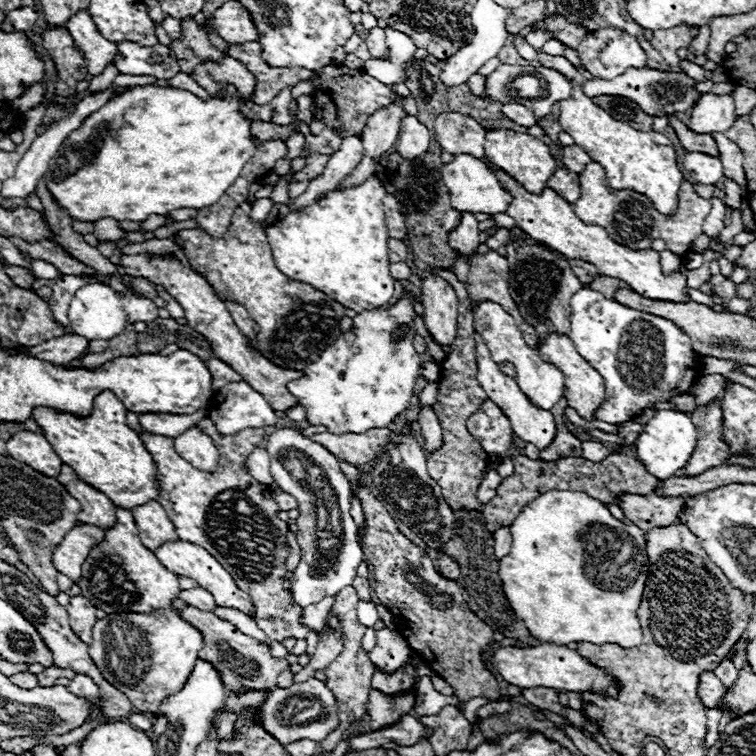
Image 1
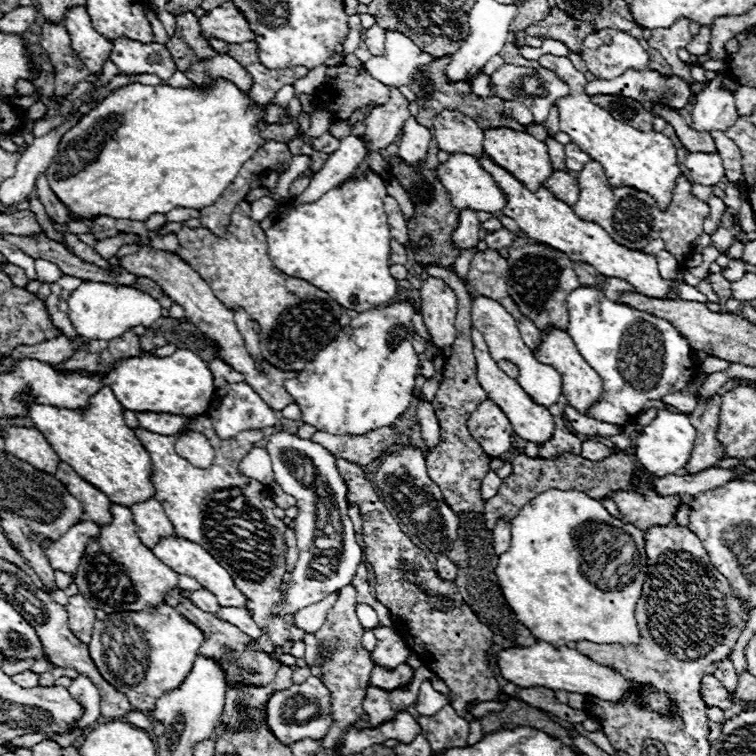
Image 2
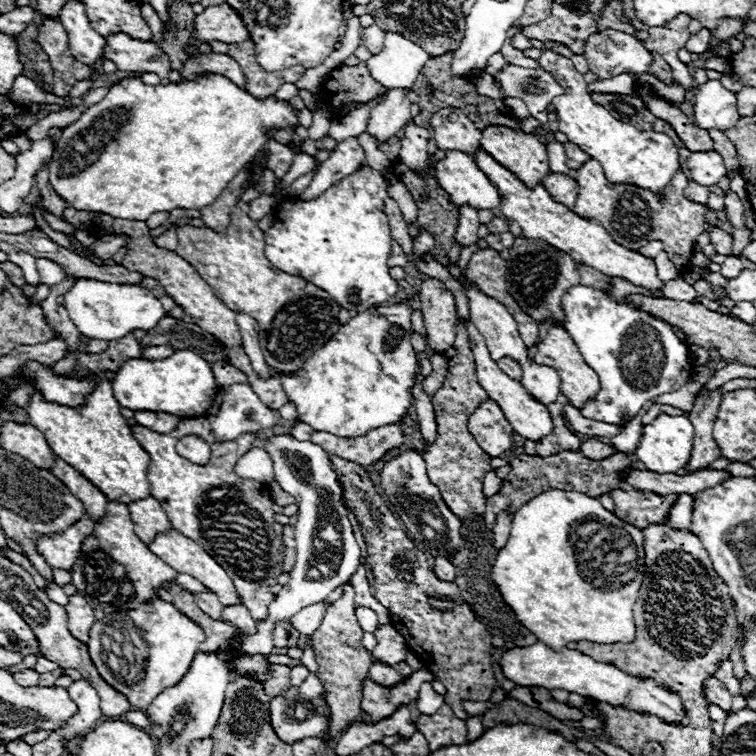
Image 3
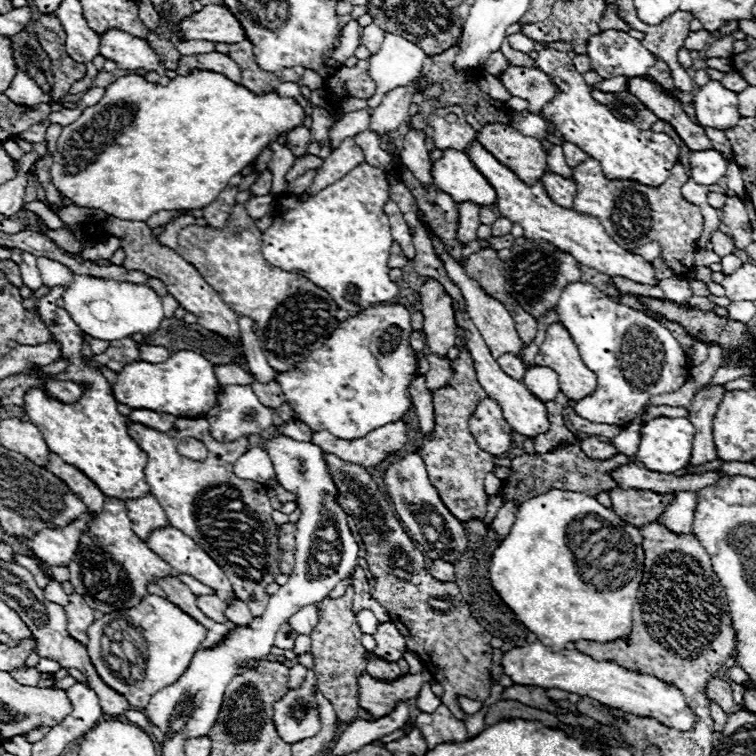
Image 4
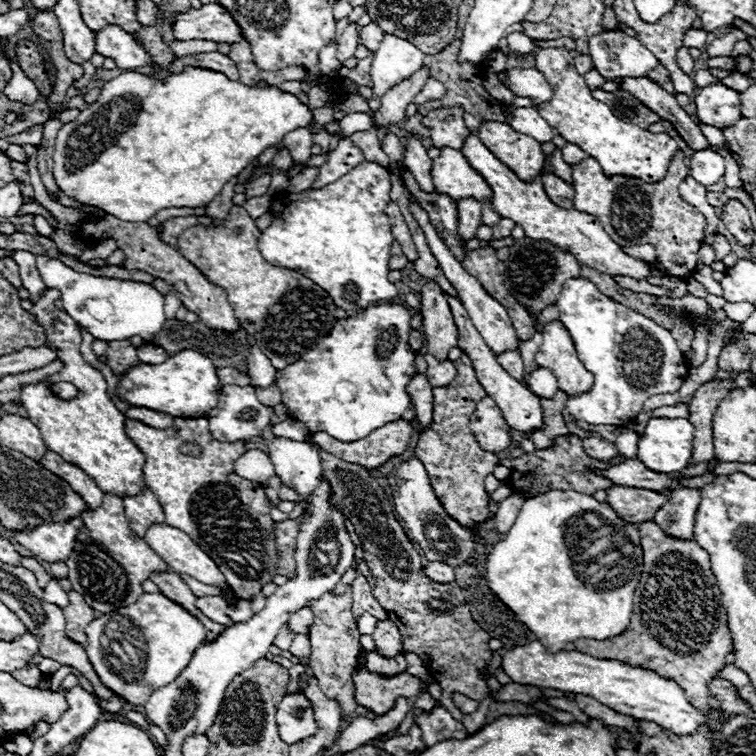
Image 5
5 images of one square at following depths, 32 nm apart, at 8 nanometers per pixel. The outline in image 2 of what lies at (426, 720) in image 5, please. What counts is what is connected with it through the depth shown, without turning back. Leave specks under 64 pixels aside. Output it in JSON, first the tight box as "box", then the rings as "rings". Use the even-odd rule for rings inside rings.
{"box":[416,706,468,752],"rings":[[[444,706],[438,714],[428,718],[416,720],[422,728],[422,734],[430,742],[430,748],[434,752],[452,748],[452,746],[466,746],[468,738],[468,720],[460,718],[452,706]]]}

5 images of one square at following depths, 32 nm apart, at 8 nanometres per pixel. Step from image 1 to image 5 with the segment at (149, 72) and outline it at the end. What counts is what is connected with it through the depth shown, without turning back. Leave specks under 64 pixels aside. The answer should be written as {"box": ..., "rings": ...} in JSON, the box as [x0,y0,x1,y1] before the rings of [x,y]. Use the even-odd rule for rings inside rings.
{"box":[94,24,154,70],"rings":[[[108,24],[102,30],[96,30],[94,38],[96,52],[106,58],[112,58],[124,70],[132,70],[138,66],[154,66],[144,48],[136,44],[134,38],[126,34],[120,26]]]}

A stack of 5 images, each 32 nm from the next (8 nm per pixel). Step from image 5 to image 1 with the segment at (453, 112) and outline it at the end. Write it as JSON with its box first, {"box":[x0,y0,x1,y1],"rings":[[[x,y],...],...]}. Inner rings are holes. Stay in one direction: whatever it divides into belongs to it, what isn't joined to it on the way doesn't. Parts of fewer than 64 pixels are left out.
{"box":[434,112,486,158],"rings":[[[442,112],[434,120],[434,136],[448,154],[472,154],[484,158],[486,128],[460,112]]]}

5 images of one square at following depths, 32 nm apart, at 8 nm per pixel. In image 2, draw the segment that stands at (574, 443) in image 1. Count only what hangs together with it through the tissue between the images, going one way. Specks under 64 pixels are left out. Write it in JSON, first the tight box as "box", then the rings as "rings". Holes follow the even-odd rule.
{"box":[538,396,582,458],"rings":[[[560,396],[560,400],[548,408],[554,418],[554,434],[546,440],[544,446],[538,448],[538,456],[542,456],[542,458],[552,458],[556,454],[564,454],[564,452],[580,454],[582,442],[564,426],[564,406],[566,404],[568,404],[566,398]]]}

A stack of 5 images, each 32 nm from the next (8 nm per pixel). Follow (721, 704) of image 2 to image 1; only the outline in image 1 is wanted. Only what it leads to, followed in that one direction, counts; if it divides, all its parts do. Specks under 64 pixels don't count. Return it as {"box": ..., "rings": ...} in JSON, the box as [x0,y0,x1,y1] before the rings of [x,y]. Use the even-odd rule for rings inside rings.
{"box":[700,674,726,708],"rings":[[[702,674],[700,676],[700,700],[704,702],[706,708],[716,708],[718,702],[722,702],[726,688],[722,686],[722,682],[714,676],[714,674]]]}

